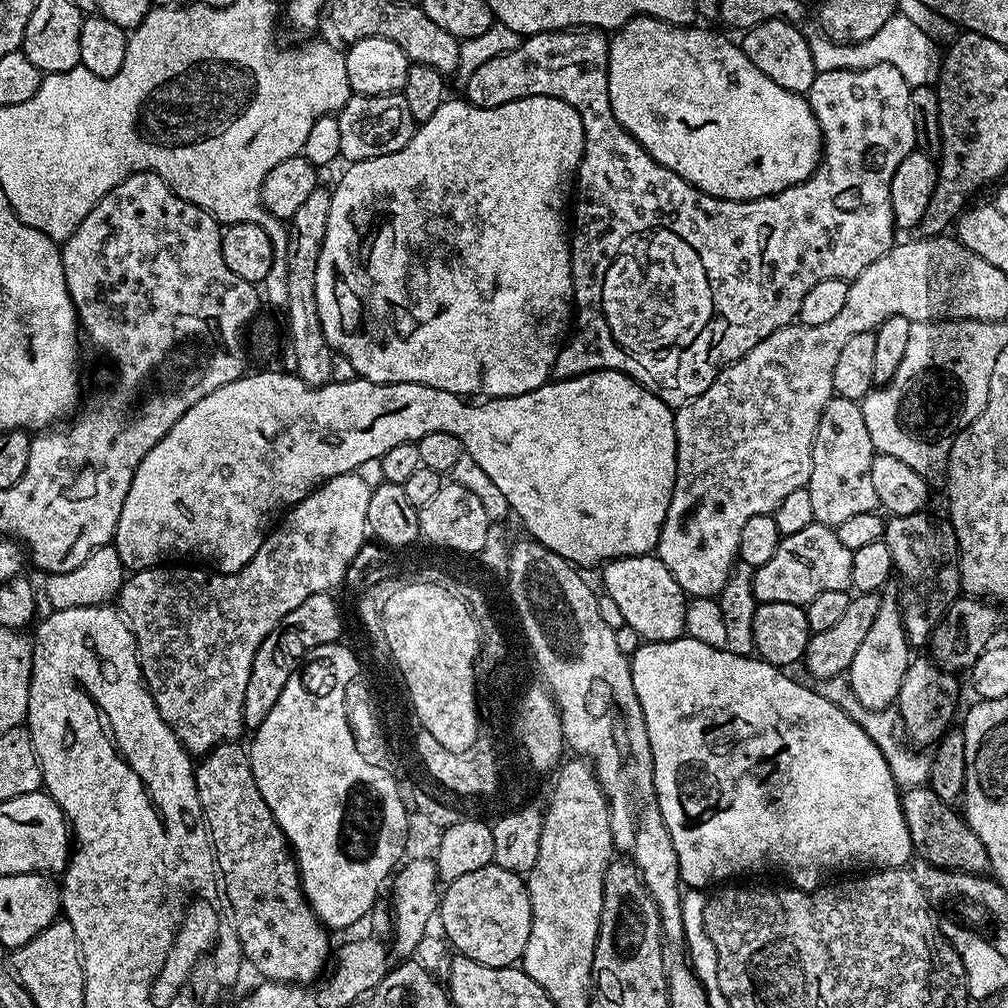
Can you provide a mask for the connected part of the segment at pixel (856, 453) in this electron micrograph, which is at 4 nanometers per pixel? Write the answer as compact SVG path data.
M833 395L826 410L822 410L822 418L818 418L818 430L814 434L812 443L810 478L806 485L812 500L815 523L836 529L842 522L847 522L849 518L857 514L874 512L880 508L878 493L875 492L872 479L870 479L870 462L876 453L877 450L870 438L870 430L866 430L866 418L862 414L860 404L850 398Z

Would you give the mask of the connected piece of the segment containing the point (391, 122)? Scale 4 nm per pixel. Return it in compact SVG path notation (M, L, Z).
M398 92L377 96L354 94L338 113L338 130L342 134L340 155L345 161L355 162L394 154L394 150L402 150L402 146L410 142L417 127L418 121L410 114L410 106L406 106L403 94Z

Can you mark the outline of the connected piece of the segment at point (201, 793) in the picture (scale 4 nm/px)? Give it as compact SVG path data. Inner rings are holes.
M240 742L220 744L199 757L194 771L198 802L204 811L204 823L208 825L218 876L222 881L222 896L226 904L228 900L230 919L236 925L243 959L247 963L249 960L264 980L283 980L285 984L305 986L319 981L330 960L330 932L317 920L308 899L304 897L296 857L290 851L270 806L266 806L266 798L262 798L258 790L249 749L245 745L243 748Z

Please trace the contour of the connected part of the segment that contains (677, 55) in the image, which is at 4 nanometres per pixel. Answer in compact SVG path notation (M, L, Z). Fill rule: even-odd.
M633 16L625 20L621 28L615 29L608 45L608 97L614 118L659 164L674 170L674 174L719 200L760 200L763 196L773 196L790 186L798 186L803 180L809 180L820 164L824 140L820 137L818 118L807 99L799 92L778 86L778 82L770 82L770 78L766 78L766 74L762 74L762 70L746 58L743 47L737 41L735 44L716 32L696 27L671 24L653 16Z

